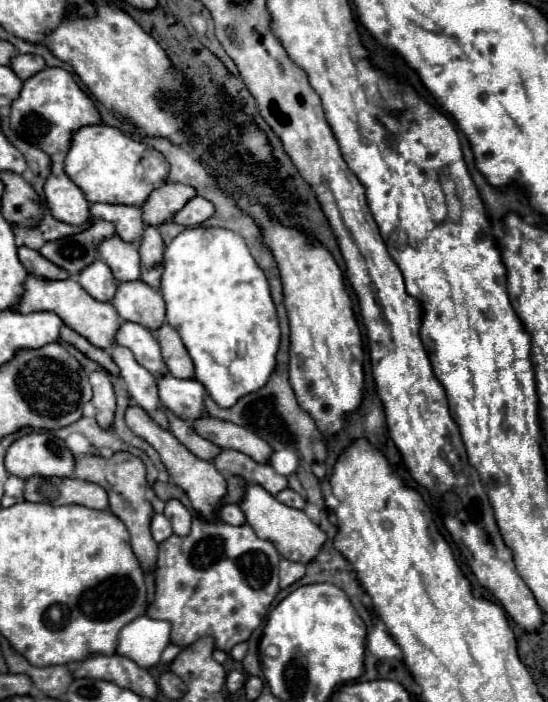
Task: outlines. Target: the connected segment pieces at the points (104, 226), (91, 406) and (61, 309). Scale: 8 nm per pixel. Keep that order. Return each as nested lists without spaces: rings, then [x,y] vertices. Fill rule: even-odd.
[[[97,219],[83,233],[45,243],[45,247],[39,249],[39,253],[57,267],[69,271],[71,277],[77,277],[79,271],[83,271],[83,267],[89,267],[95,261],[95,249],[99,247],[99,243],[111,237],[115,237],[115,225]]]
[[[95,371],[89,377],[93,385],[93,399],[83,405],[83,415],[95,417],[99,427],[111,429],[111,423],[115,419],[115,393],[107,371]]]
[[[27,277],[25,283],[25,293],[15,307],[19,313],[35,313],[35,311],[51,311],[57,313],[67,327],[83,335],[91,345],[99,349],[111,349],[115,345],[115,331],[119,331],[123,319],[119,319],[119,313],[111,303],[101,303],[93,299],[75,279],[65,279],[65,281],[41,281],[35,277]],[[69,281],[69,283],[65,283]]]

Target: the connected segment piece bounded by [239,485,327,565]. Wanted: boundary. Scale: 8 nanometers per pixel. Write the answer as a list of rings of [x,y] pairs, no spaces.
[[[247,485],[245,497],[243,497],[243,501],[241,501],[239,507],[245,513],[247,523],[255,529],[255,533],[261,539],[271,541],[275,545],[275,549],[279,551],[279,555],[285,557],[285,559],[289,559],[289,561],[303,563],[303,565],[311,563],[319,555],[323,543],[327,541],[327,535],[303,511],[279,503],[273,495],[269,495],[259,485]]]

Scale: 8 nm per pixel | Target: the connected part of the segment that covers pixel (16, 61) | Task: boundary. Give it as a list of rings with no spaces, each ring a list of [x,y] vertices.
[[[15,55],[13,61],[11,61],[11,69],[15,71],[15,75],[19,79],[29,79],[31,75],[43,71],[47,65],[43,61],[43,57],[39,55]]]

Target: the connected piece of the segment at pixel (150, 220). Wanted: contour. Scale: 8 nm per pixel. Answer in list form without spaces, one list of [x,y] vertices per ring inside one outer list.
[[[165,183],[163,187],[155,189],[141,207],[145,225],[159,227],[163,223],[171,223],[175,213],[181,211],[195,195],[197,191],[191,185],[181,183]]]

